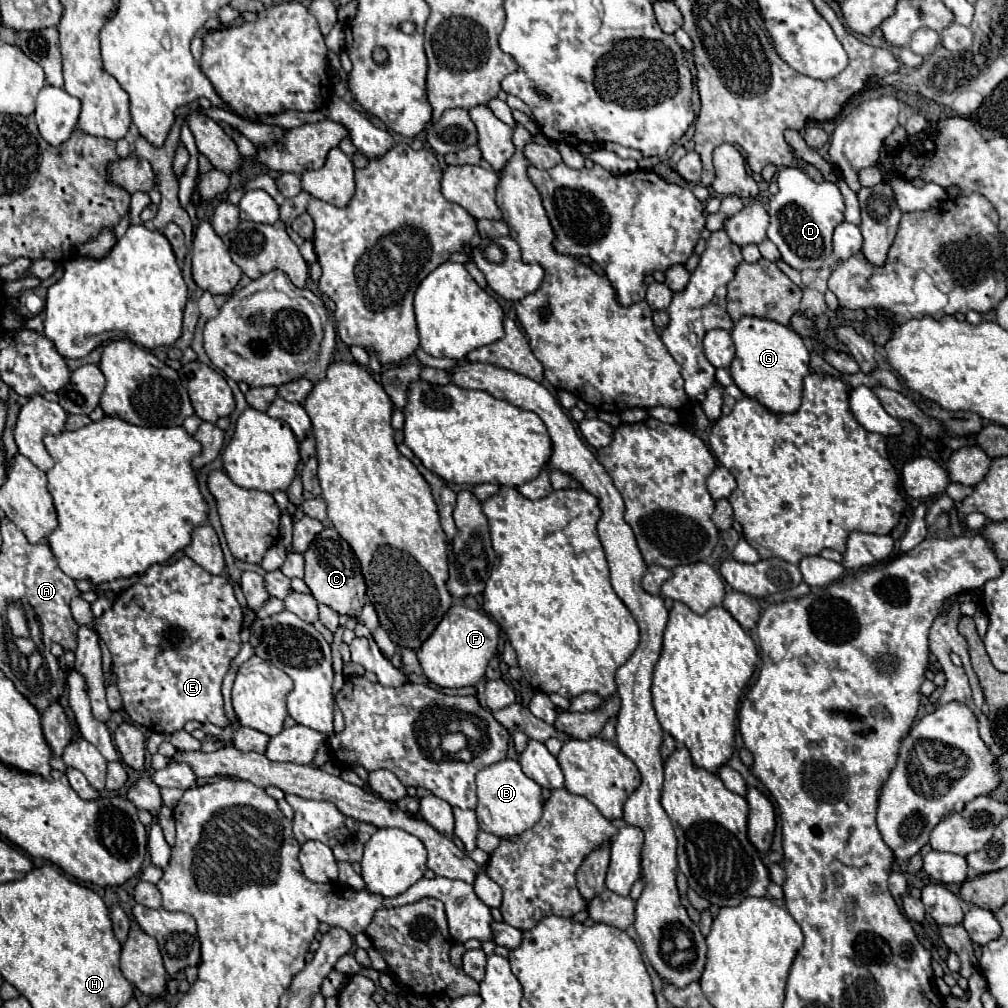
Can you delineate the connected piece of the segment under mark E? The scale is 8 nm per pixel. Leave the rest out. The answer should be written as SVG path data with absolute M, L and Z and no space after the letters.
M181 557L167 565L151 565L139 581L117 595L113 607L95 621L95 629L113 657L113 673L123 705L133 723L155 733L171 735L191 719L227 727L221 681L231 659L241 649L241 605L233 595L233 587L225 575L211 575L189 557Z

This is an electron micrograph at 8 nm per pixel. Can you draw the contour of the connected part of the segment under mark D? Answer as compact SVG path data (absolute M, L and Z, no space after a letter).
M781 167L777 173L779 193L769 199L769 215L771 225L767 229L767 239L771 239L789 267L797 271L805 269L821 269L823 263L831 257L833 245L833 229L843 223L843 197L835 183L831 181L813 181L805 171L797 167Z

